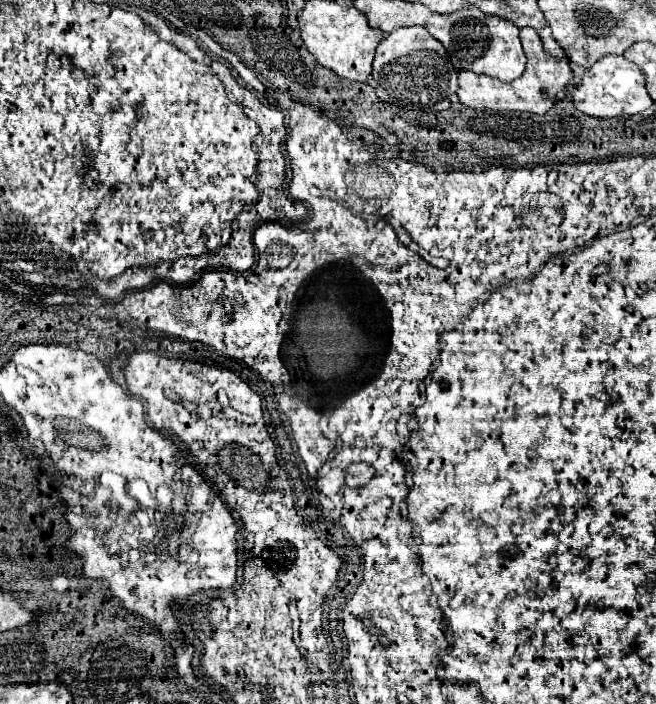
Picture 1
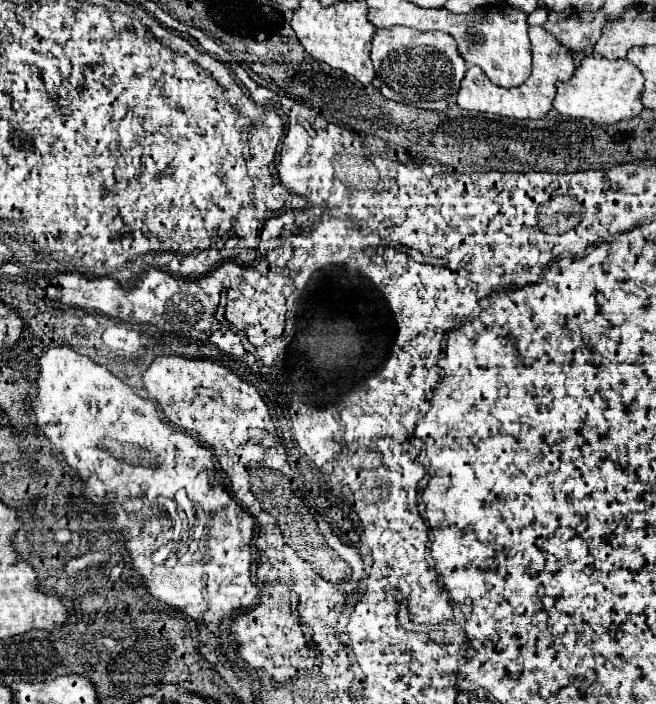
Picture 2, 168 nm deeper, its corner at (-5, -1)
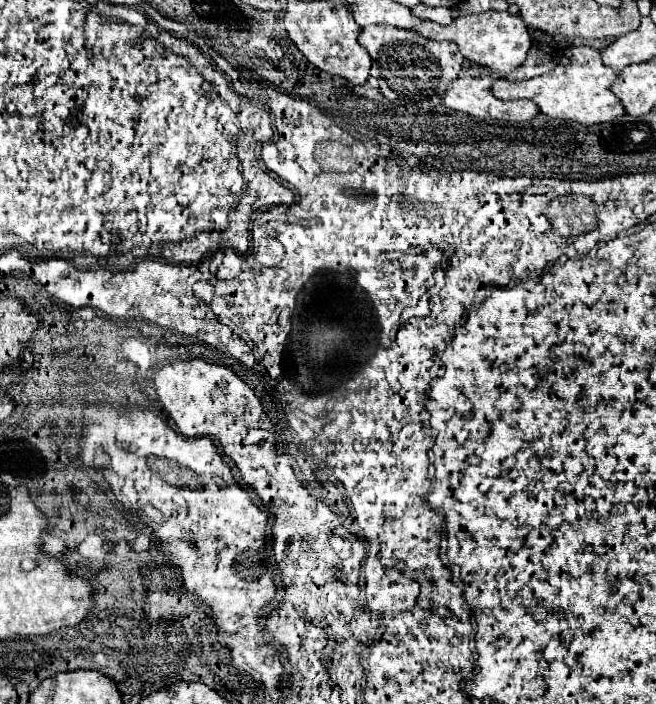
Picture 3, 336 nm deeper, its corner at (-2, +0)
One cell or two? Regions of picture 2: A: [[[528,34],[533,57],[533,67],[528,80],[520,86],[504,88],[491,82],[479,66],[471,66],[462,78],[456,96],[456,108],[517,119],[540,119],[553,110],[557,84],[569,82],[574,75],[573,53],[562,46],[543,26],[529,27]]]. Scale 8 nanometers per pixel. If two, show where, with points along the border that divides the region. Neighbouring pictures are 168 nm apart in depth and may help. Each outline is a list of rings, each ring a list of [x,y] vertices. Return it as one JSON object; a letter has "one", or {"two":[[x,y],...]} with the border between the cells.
{"A":"one"}

